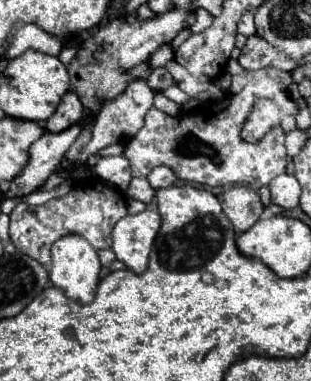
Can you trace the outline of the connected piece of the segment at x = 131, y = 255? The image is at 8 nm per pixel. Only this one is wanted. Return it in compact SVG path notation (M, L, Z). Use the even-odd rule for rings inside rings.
M144 209L136 215L128 213L112 229L112 251L126 267L142 273L148 265L148 255L158 229L160 215L156 211Z

